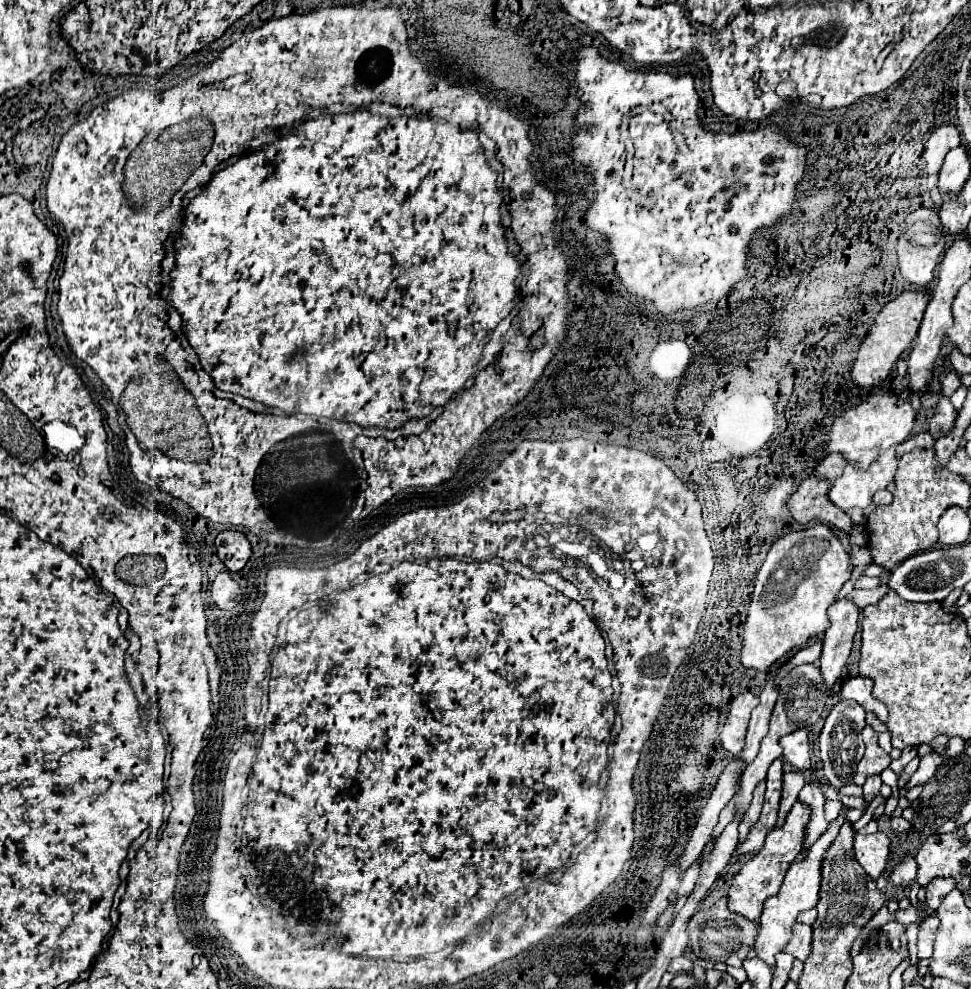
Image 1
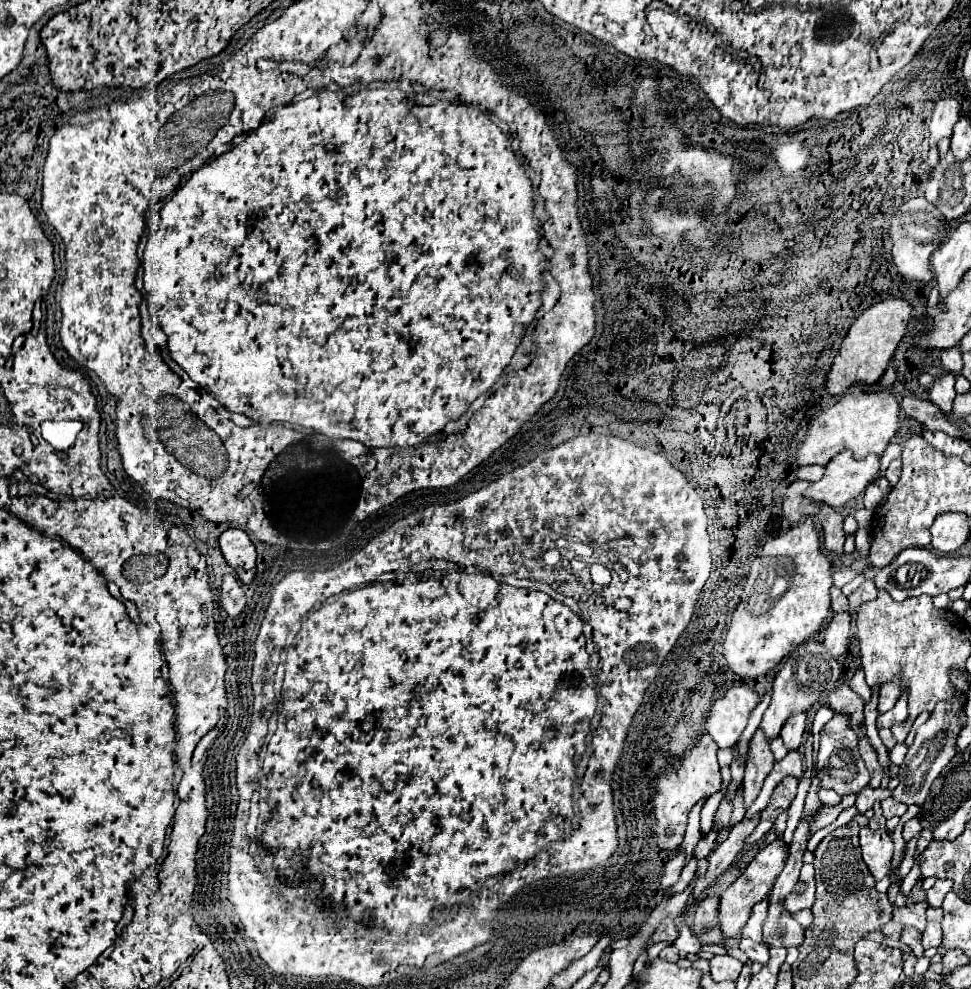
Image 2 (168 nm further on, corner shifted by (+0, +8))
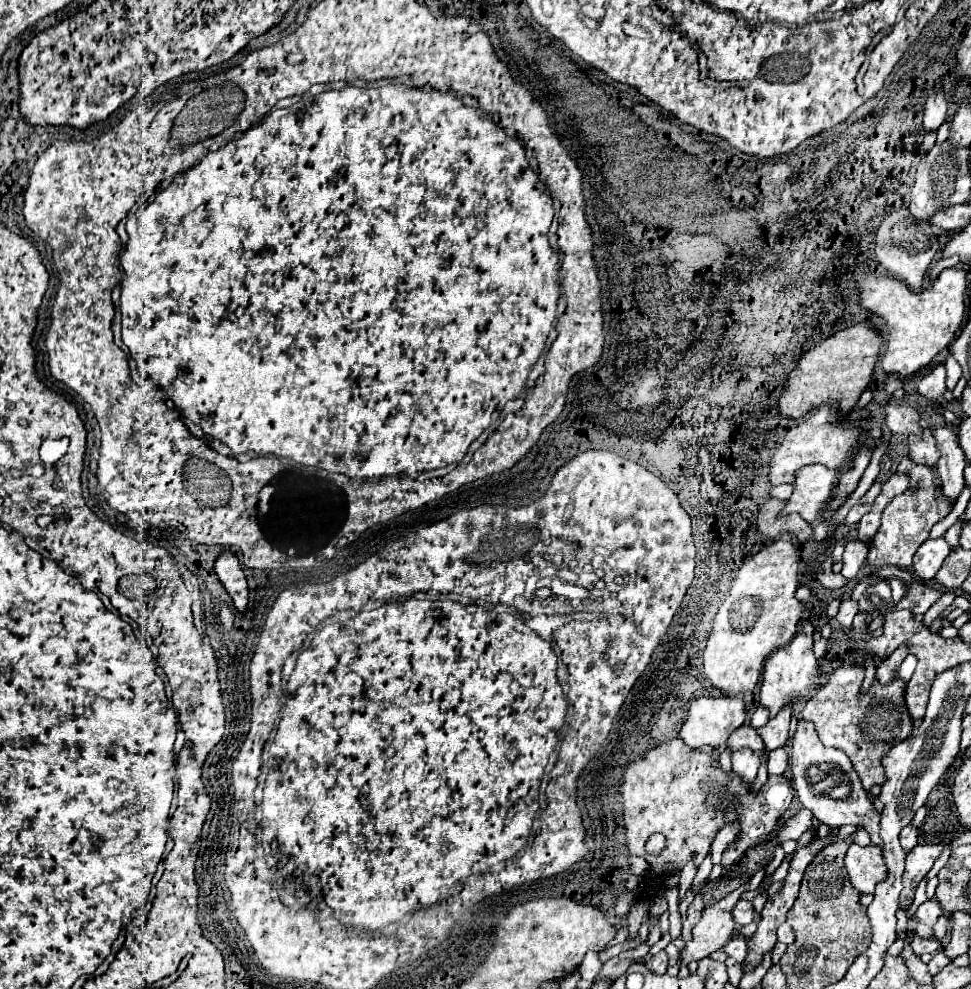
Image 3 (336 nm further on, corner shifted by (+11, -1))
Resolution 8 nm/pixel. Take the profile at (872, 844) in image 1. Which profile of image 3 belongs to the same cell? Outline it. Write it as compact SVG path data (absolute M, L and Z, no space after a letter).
M852 843L846 853L846 871L850 883L860 893L874 893L876 883L882 881L888 873L878 845L860 847L856 843Z

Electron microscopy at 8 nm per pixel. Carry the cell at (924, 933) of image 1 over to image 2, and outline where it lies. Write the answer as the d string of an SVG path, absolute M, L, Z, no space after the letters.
M929 922L927 928L925 928L925 932L923 932L923 938L921 938L923 948L931 948L931 946L939 948L939 946L941 946L941 940L943 940L941 924L937 924L937 922Z

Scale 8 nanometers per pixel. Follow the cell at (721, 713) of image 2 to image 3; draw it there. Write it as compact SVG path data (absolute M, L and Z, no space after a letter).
M702 697L690 705L680 729L680 739L692 747L720 747L730 733L746 721L746 709L738 697Z

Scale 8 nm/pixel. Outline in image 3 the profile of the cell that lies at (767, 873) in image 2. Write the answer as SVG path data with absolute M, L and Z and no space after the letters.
M746 881L742 887L738 887L736 891L732 891L730 895L702 911L702 917L692 931L694 937L690 943L686 943L686 949L682 951L682 965L708 957L710 953L722 949L732 939L736 929L732 909L740 901L740 893L746 891L748 885L750 881Z

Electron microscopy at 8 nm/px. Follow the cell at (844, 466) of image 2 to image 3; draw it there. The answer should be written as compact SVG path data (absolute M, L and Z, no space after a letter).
M806 465L796 473L794 493L780 515L800 513L802 519L808 523L818 521L830 501L838 477L838 471L832 471L824 465Z

